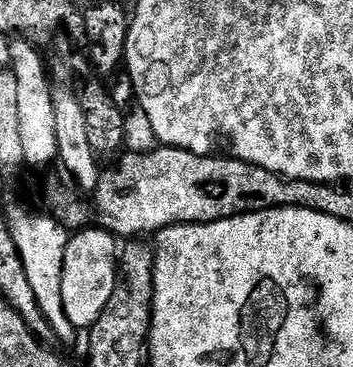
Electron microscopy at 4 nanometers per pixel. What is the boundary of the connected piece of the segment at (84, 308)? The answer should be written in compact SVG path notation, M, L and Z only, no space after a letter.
M100 227L78 230L68 238L62 273L62 305L70 323L76 329L89 329L100 319L100 313L108 307L119 284L119 244L110 231Z

